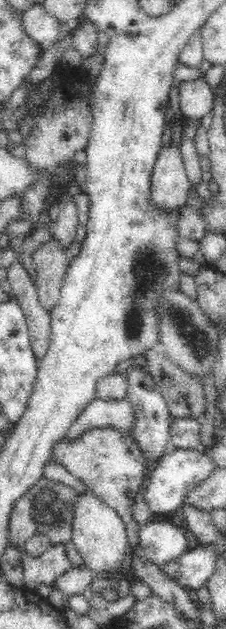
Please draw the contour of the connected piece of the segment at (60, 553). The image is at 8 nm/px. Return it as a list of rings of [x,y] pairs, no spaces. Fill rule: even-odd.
[[[66,543],[51,544],[40,555],[33,556],[21,548],[21,560],[24,589],[35,590],[40,584],[51,584],[54,577],[62,575],[72,569],[70,557],[66,553]]]

